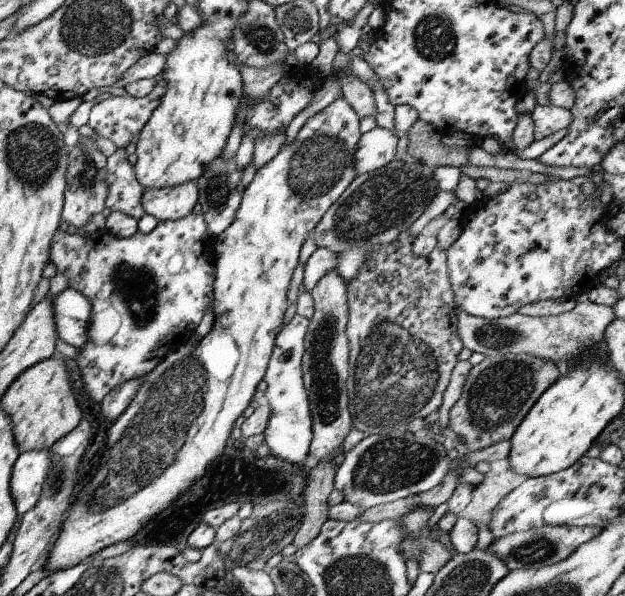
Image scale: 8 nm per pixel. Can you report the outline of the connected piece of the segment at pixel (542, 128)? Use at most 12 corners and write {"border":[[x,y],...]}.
{"border":[[536,104],[529,113],[534,140],[567,127],[568,110]]}

